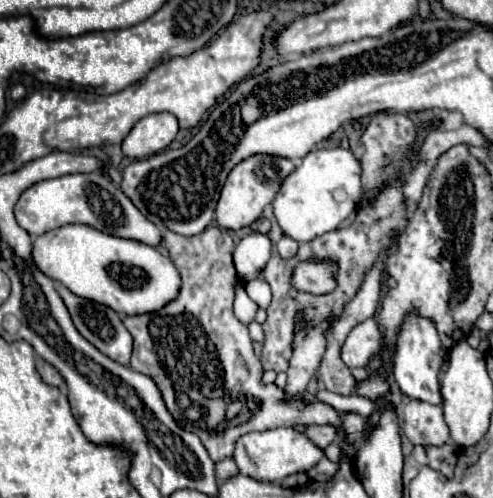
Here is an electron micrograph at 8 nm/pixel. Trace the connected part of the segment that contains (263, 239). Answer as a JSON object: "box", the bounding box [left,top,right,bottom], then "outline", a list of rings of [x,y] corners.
{"box":[233,232,271,282],"outline":[[[251,232],[233,250],[233,264],[241,282],[249,282],[261,274],[271,258],[271,238],[259,232]]]}

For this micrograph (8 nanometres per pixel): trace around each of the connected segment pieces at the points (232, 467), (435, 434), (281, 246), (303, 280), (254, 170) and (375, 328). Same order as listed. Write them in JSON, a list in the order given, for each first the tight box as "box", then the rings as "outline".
[{"box":[215,458,239,482],"outline":[[[227,458],[215,466],[215,472],[217,472],[217,478],[223,482],[223,480],[229,480],[231,476],[235,476],[239,472],[239,468],[231,458]]]},{"box":[399,400,451,446],"outline":[[[409,400],[399,408],[403,434],[411,444],[443,446],[451,442],[449,428],[443,420],[443,408],[427,404],[423,400]]]},{"box":[277,236,297,258],"outline":[[[283,236],[279,242],[277,242],[277,250],[279,250],[279,254],[283,256],[283,258],[293,258],[295,254],[297,254],[297,242],[293,240],[293,238],[289,238],[289,236]]]},{"box":[291,258,337,296],"outline":[[[309,258],[295,266],[291,284],[299,292],[321,296],[321,294],[329,294],[337,288],[335,274],[337,274],[337,262]]]},{"box":[215,156,295,230],"outline":[[[251,156],[243,162],[239,162],[229,172],[229,178],[221,190],[221,198],[215,208],[219,226],[225,230],[239,230],[239,228],[251,226],[263,214],[263,208],[273,202],[283,180],[293,170],[295,170],[295,164],[291,160],[279,158],[279,156]]]},{"box":[341,318,381,368],"outline":[[[369,318],[351,330],[341,348],[341,356],[349,368],[357,368],[371,364],[379,354],[379,350],[381,350],[381,330],[375,318]]]}]

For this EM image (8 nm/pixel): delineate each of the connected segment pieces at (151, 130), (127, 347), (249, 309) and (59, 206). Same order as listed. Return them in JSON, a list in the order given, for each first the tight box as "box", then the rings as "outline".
[{"box":[121,112,177,158],"outline":[[[159,112],[139,120],[121,144],[121,150],[129,158],[145,158],[153,152],[165,150],[177,136],[177,120],[169,112]]]},{"box":[55,282,133,364],"outline":[[[55,282],[55,290],[59,292],[61,300],[65,302],[69,314],[71,314],[71,320],[75,324],[75,328],[79,330],[79,334],[91,342],[99,352],[103,352],[105,356],[109,356],[111,360],[119,362],[119,364],[129,364],[129,358],[131,358],[131,348],[133,348],[133,338],[131,334],[127,332],[127,328],[123,326],[119,314],[115,310],[111,310],[109,306],[99,306],[99,312],[97,312],[97,304],[91,302],[91,300],[85,300],[85,298],[79,298],[75,296],[71,290],[67,290],[63,284]]]},{"box":[235,282,257,324],"outline":[[[239,282],[239,284],[235,286],[235,316],[237,316],[243,324],[249,324],[249,322],[255,318],[255,312],[257,312],[257,304],[247,296],[245,286]]]},{"box":[15,172,161,246],"outline":[[[101,172],[89,174],[69,174],[53,180],[43,180],[27,188],[19,202],[15,204],[15,218],[21,228],[25,228],[31,236],[39,236],[43,232],[55,230],[67,224],[87,224],[95,230],[139,240],[149,246],[161,246],[161,232],[155,224],[151,224],[133,202],[121,192],[121,188],[113,186],[111,180]]]}]

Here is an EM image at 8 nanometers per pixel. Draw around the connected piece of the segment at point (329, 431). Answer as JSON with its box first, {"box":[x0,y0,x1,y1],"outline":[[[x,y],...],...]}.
{"box":[305,424,337,448],"outline":[[[313,424],[305,430],[305,434],[319,446],[319,448],[327,448],[335,438],[337,438],[337,428],[331,424]]]}

